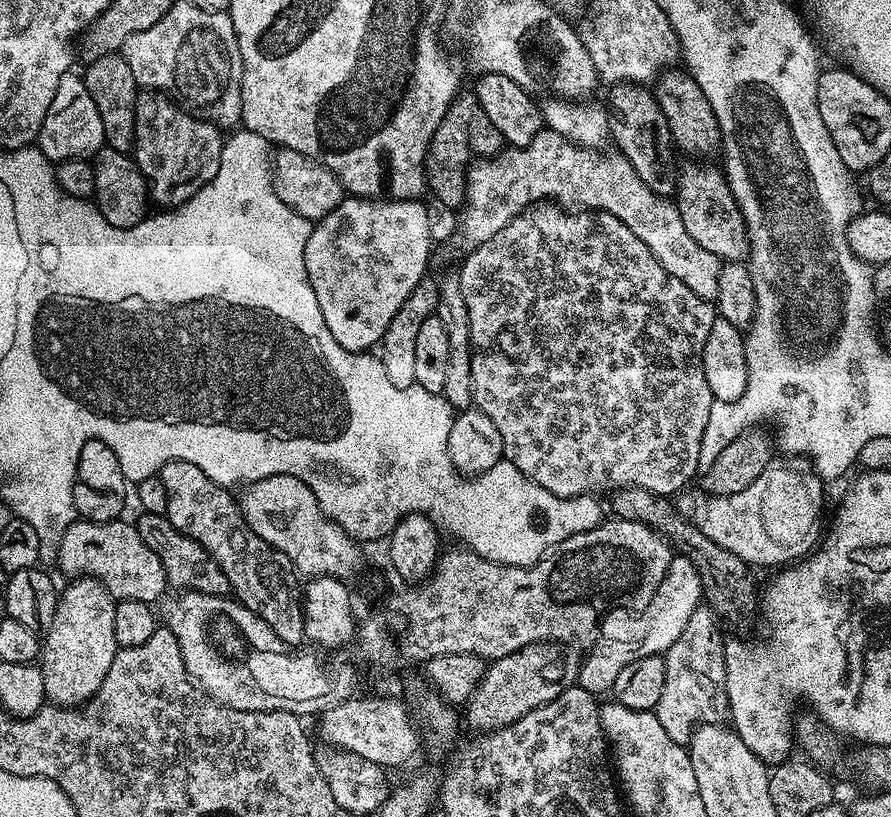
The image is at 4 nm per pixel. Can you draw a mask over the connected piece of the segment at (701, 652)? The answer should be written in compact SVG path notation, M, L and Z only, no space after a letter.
M696 608L678 642L663 653L666 683L662 685L662 698L658 698L654 711L666 734L679 744L687 745L700 725L718 724L728 716L728 675L724 657L726 636L720 633L720 627L722 624L715 608Z

